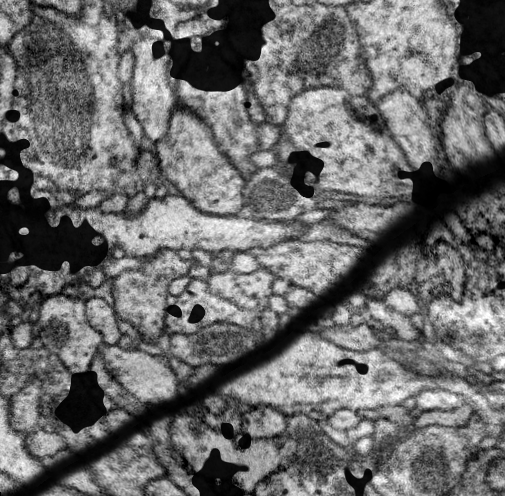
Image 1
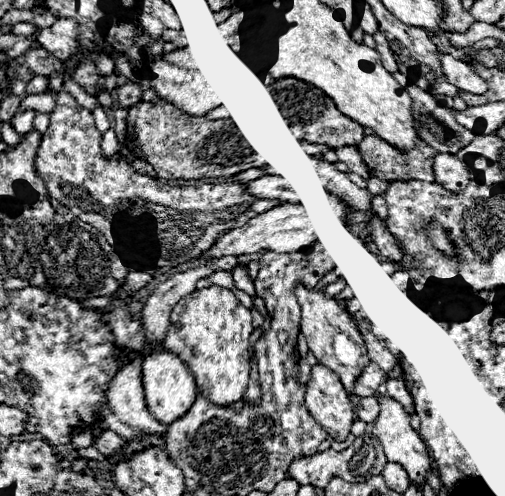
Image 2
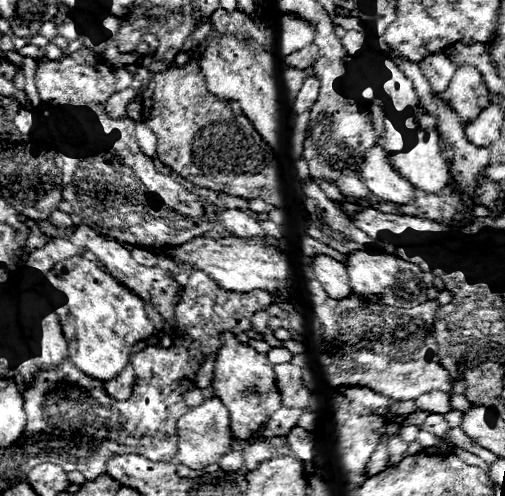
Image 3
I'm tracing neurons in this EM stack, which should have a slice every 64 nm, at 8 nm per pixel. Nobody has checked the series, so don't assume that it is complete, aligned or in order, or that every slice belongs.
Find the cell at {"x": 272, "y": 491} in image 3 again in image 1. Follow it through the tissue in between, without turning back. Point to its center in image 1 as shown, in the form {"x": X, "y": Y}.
{"x": 152, "y": 96}

